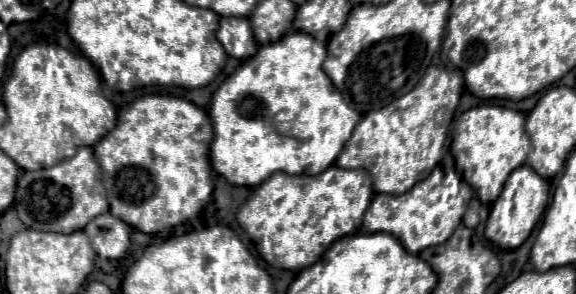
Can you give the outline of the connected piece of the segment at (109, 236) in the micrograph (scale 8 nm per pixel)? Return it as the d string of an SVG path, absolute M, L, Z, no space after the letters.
M110 212L100 214L92 222L88 222L84 232L100 258L122 258L130 246L130 226L122 220L116 220L116 216L112 216Z

